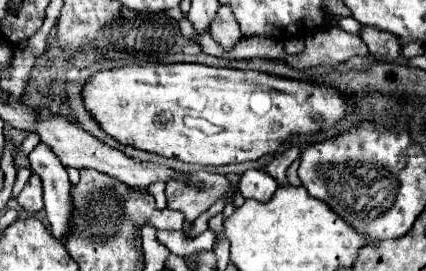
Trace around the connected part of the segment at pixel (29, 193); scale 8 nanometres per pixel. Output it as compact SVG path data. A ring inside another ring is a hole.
M33 174L31 178L29 178L29 182L25 184L25 188L21 190L21 194L19 194L19 206L21 208L25 208L25 210L29 210L29 212L37 212L37 210L41 210L43 208L43 204L41 204L41 192L43 192L43 188L41 188L41 178L37 176L37 174Z

